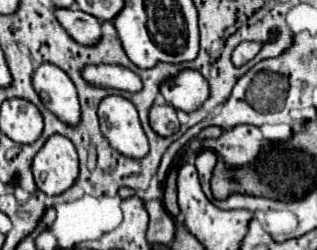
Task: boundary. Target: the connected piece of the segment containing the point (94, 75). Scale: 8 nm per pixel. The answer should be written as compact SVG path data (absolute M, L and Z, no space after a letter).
M97 64L83 68L83 78L89 84L105 86L105 88L119 88L127 92L137 92L143 84L141 78L123 66L111 66L111 64Z

